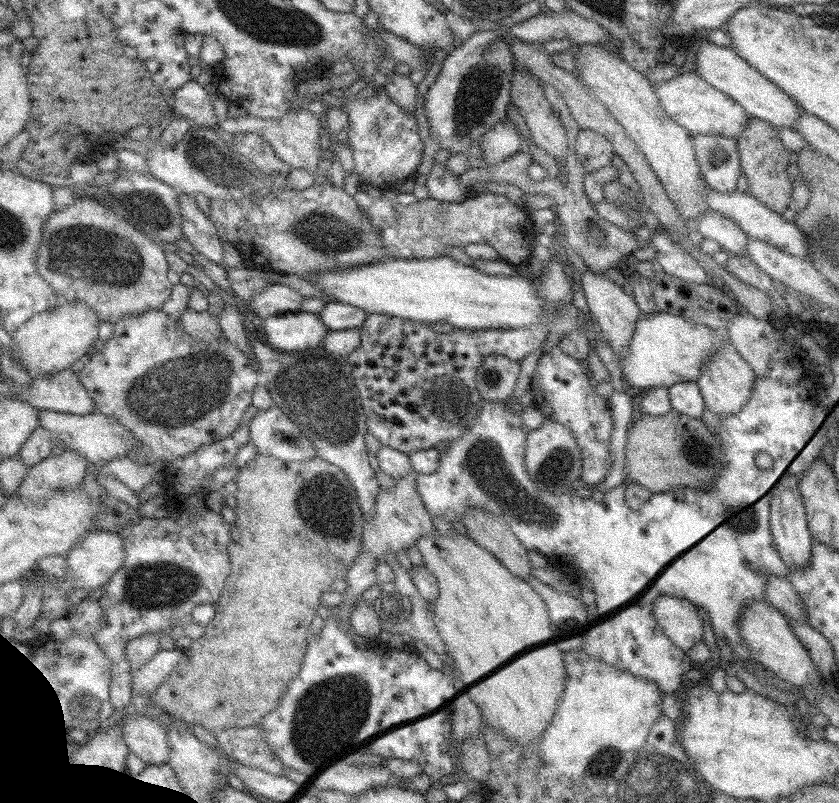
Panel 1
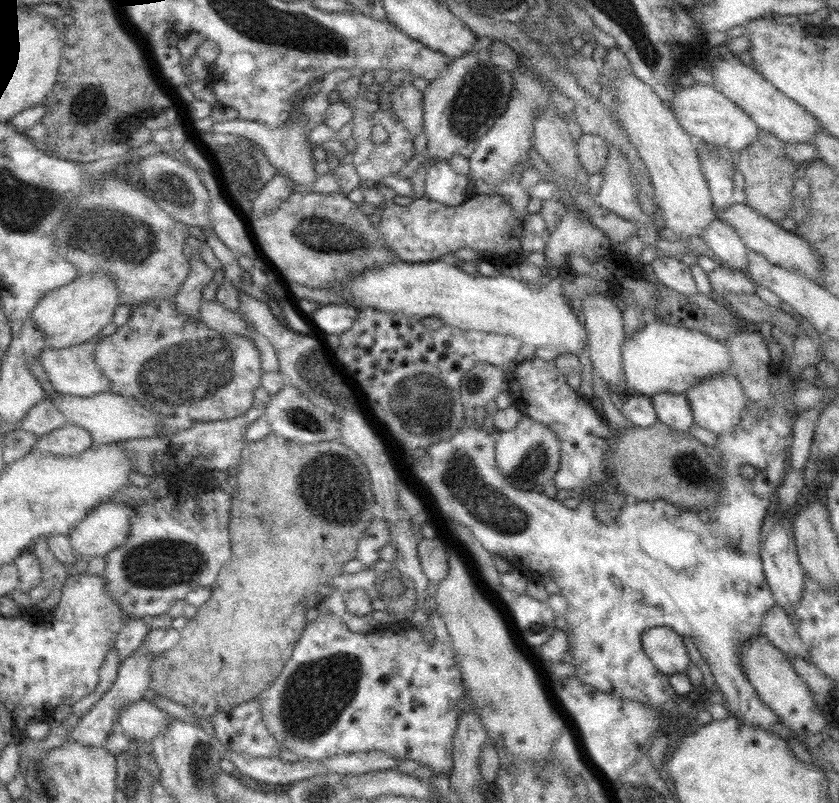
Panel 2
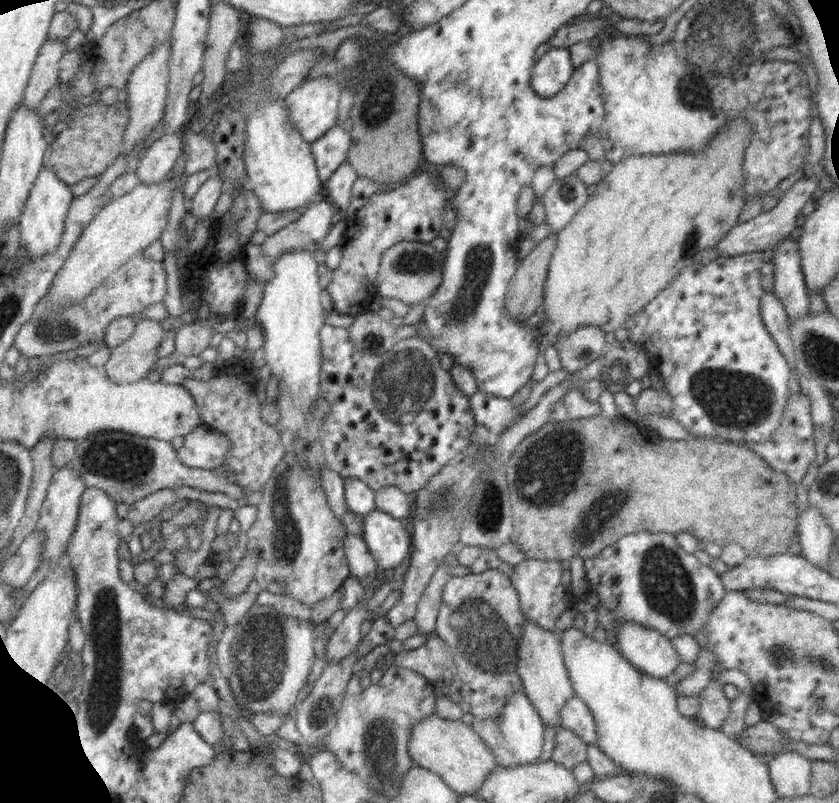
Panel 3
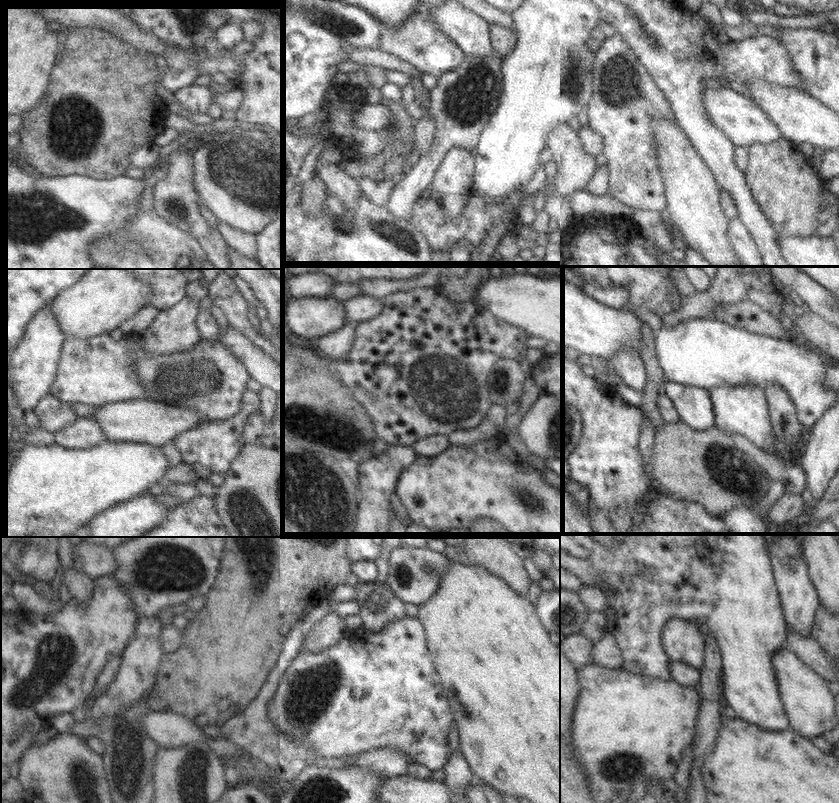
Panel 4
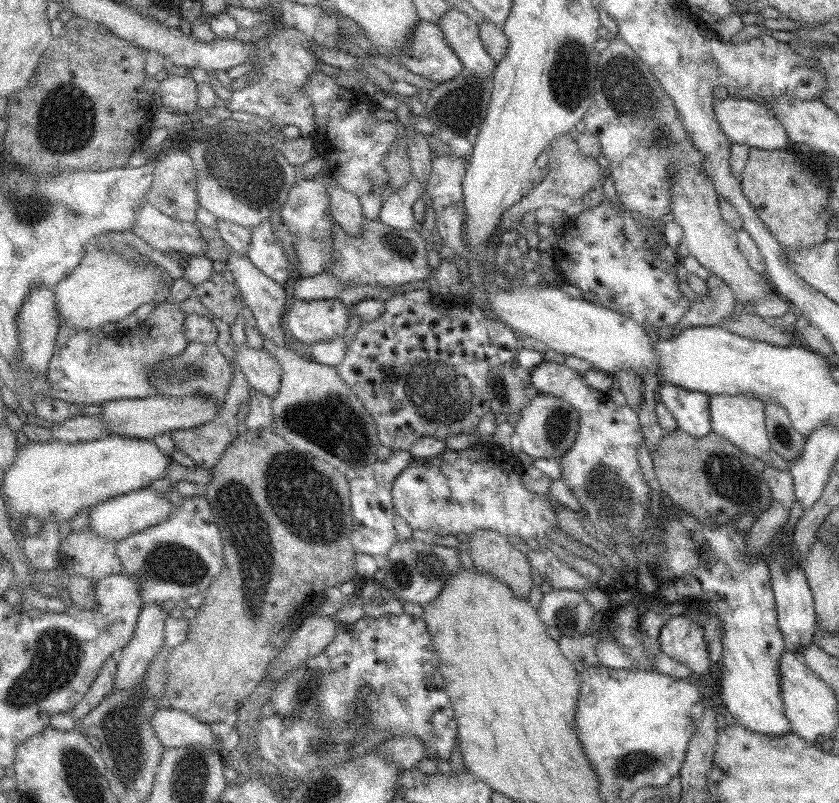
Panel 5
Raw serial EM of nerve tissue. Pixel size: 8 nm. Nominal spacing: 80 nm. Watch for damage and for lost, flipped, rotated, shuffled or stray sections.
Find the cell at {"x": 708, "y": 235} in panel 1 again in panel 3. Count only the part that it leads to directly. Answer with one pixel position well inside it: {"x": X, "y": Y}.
{"x": 156, "y": 163}

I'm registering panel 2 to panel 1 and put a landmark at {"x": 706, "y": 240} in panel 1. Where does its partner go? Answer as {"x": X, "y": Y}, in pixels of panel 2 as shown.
{"x": 699, "y": 246}

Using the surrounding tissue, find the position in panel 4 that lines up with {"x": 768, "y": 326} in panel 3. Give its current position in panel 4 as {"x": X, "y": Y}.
{"x": 365, "y": 757}

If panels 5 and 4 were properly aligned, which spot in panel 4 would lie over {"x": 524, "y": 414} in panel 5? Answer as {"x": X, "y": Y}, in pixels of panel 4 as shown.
{"x": 529, "y": 410}

